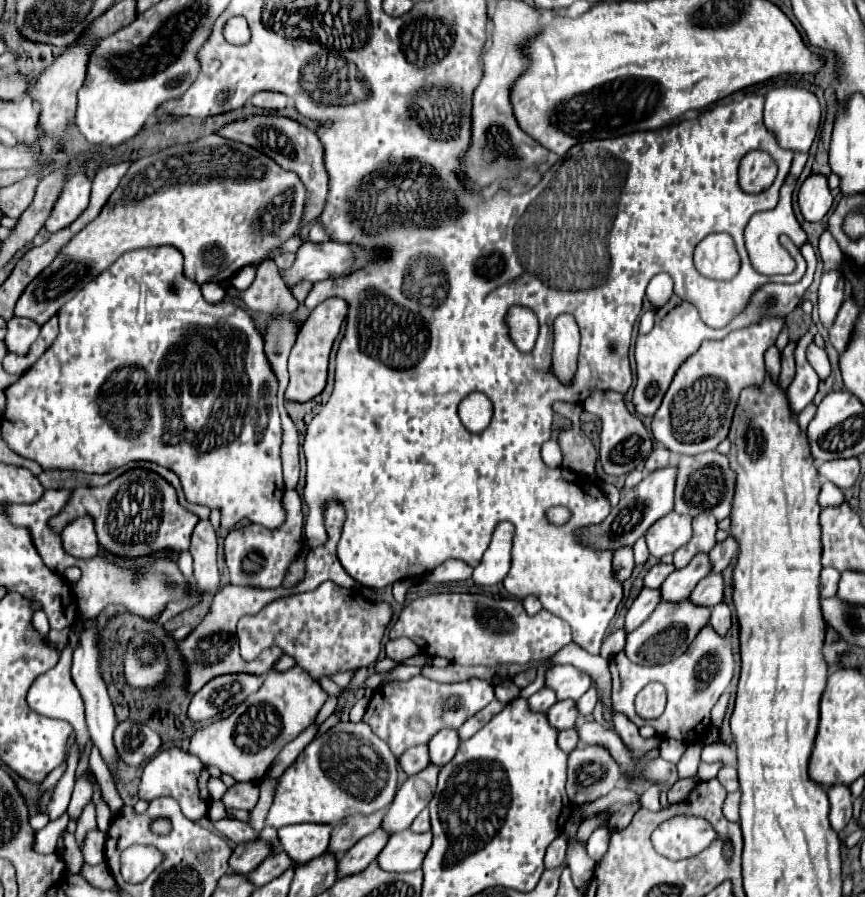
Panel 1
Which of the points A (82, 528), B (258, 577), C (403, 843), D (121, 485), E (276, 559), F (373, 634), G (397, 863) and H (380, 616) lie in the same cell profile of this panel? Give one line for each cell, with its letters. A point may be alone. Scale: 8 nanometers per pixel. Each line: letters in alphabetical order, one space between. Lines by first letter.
A
B E
C G
D
F H

